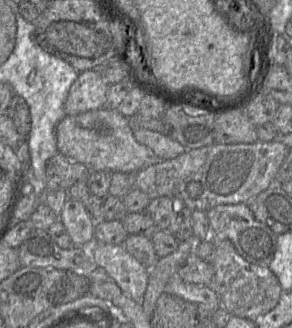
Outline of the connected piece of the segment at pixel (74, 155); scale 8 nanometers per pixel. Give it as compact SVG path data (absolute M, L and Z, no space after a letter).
M99 108L78 115L66 115L56 127L57 150L91 171L135 174L157 160L154 153L139 143L133 134L133 122L118 109Z

